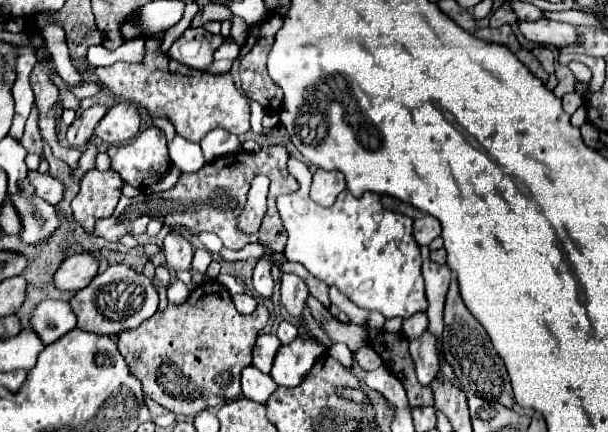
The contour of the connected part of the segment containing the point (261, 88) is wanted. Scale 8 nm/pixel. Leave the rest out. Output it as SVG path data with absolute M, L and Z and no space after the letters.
M271 16L257 32L249 34L239 54L243 88L265 108L265 112L279 112L283 106L283 90L279 90L267 74L267 54L281 24L281 16Z

